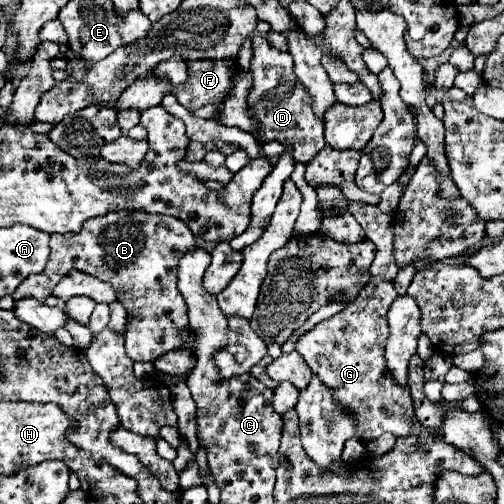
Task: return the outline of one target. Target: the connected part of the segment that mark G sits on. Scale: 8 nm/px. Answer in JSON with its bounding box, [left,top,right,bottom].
[296,276,414,444]

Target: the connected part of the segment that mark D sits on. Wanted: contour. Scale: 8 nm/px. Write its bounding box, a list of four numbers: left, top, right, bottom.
[248,36,324,164]

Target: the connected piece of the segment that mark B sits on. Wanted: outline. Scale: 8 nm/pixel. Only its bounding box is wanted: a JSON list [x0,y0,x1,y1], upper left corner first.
[12,212,196,362]

